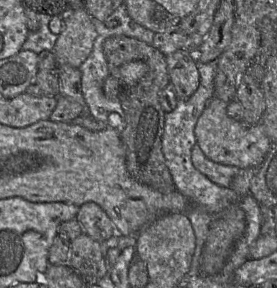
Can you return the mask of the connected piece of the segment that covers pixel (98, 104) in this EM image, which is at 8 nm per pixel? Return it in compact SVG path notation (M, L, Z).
M99 36L97 41L94 41L92 52L78 68L81 72L81 89L86 104L85 113L96 121L104 122L108 127L122 132L125 128L125 115L120 97L108 98L103 90L110 75L103 51L107 38L109 37Z

